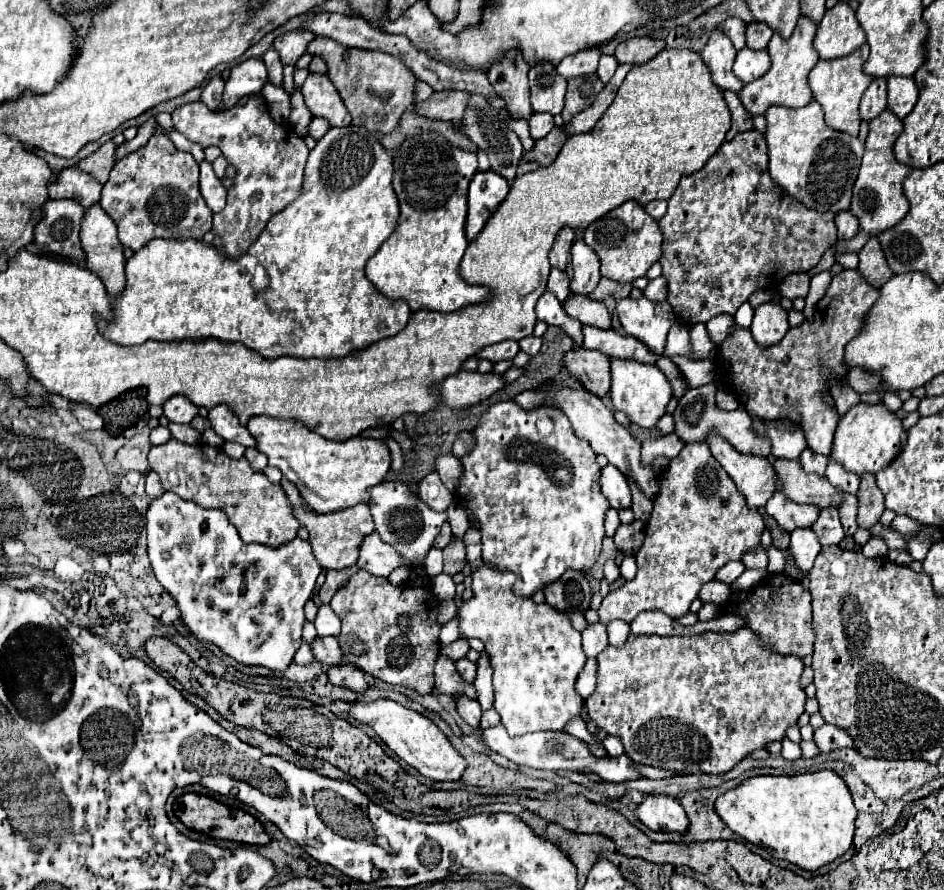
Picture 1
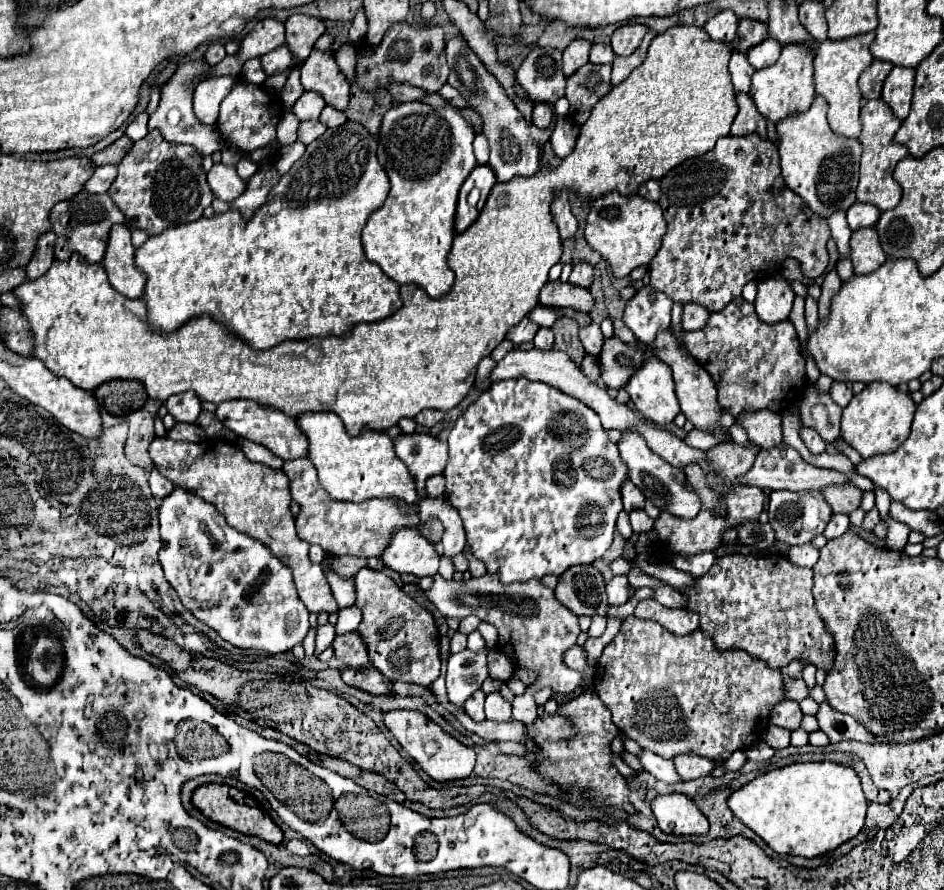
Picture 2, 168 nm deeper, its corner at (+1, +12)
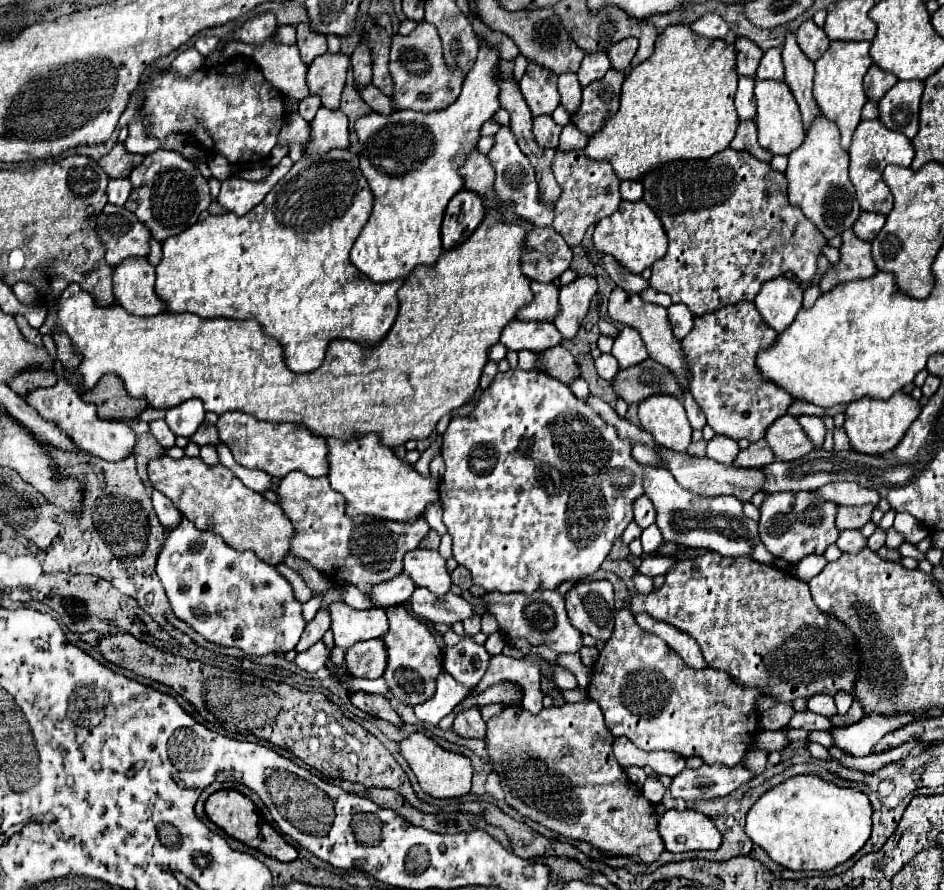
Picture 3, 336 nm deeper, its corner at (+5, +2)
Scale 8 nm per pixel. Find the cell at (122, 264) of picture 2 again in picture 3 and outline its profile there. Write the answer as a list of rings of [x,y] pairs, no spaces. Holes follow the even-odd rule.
[[[130,256],[116,264],[112,288],[116,302],[130,314],[154,316],[166,310],[154,296],[154,266],[146,258]]]

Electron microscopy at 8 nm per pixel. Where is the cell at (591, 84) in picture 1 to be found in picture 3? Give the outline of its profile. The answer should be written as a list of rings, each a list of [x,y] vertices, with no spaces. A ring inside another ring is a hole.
[[[610,68],[602,80],[596,80],[590,86],[582,88],[582,104],[572,114],[572,124],[580,132],[594,134],[602,126],[604,116],[618,108],[624,78],[624,72]]]

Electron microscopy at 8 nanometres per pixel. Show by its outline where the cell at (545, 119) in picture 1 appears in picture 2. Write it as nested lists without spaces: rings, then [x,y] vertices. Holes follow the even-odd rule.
[[[536,104],[534,106],[534,114],[532,114],[532,124],[534,126],[538,126],[538,128],[550,128],[552,118],[554,118],[554,112],[552,112],[550,106],[546,106],[546,104]]]

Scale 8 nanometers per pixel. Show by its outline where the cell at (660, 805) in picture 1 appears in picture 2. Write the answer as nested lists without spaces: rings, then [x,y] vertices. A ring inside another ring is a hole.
[[[666,794],[652,800],[652,812],[662,832],[676,836],[702,836],[708,834],[708,818],[684,794]]]

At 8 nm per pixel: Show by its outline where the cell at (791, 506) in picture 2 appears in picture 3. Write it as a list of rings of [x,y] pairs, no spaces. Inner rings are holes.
[[[774,492],[768,494],[760,506],[760,538],[768,552],[790,564],[796,564],[806,554],[822,554],[826,546],[834,544],[838,538],[838,528],[834,524],[836,504],[826,500],[814,500],[810,492]]]

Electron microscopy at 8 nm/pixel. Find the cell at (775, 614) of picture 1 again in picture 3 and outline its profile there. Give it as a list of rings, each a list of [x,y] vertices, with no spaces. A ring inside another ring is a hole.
[[[706,552],[702,558],[678,560],[678,568],[666,576],[660,590],[650,594],[638,592],[630,596],[624,608],[634,616],[646,612],[656,620],[688,632],[698,642],[710,668],[724,670],[740,684],[760,686],[764,694],[776,696],[780,702],[790,702],[798,696],[810,698],[816,692],[830,696],[838,690],[850,692],[854,676],[858,676],[858,654],[852,632],[832,616],[818,612],[806,582],[794,578],[788,570],[760,564],[748,556],[724,558],[718,552]]]

